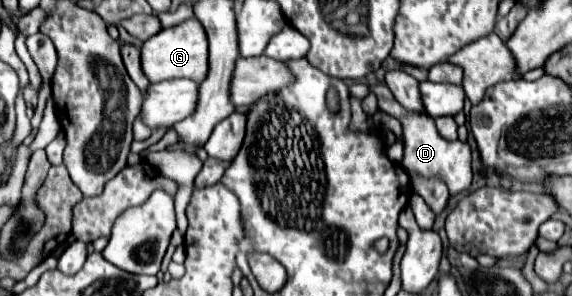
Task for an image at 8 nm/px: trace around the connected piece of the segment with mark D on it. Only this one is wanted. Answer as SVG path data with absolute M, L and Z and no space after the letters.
M369 84L369 92L373 92L377 96L379 102L379 110L395 116L401 122L403 128L403 160L401 166L411 172L411 174L423 174L423 176L439 176L441 180L445 180L445 184L449 186L451 194L459 194L469 190L471 186L471 148L469 144L463 144L459 140L455 142L447 142L445 138L441 138L441 134L435 130L435 122L431 116L425 114L411 114L409 110L403 110L399 106L399 102L395 102L395 98L389 94L385 84Z

